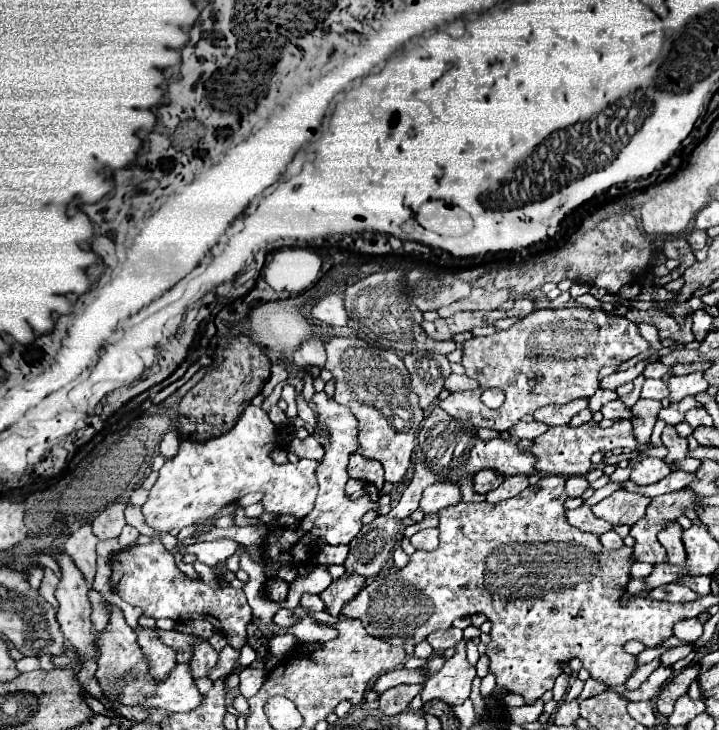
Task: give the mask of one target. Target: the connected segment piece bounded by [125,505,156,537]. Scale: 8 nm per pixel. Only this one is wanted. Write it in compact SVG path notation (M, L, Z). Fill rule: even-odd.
M128 505L125 510L125 519L127 524L135 527L141 535L152 537L156 534L155 531L146 524L140 508Z

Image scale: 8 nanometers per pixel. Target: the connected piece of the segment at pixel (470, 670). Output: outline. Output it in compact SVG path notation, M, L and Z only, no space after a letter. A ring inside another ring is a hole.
M465 639L459 641L459 645L455 645L457 653L445 661L445 665L441 667L441 671L437 671L435 675L431 675L423 689L421 689L421 699L423 703L431 701L431 699L439 699L453 705L463 703L469 693L471 693L471 683L475 679L475 667L469 665L467 657L465 657Z

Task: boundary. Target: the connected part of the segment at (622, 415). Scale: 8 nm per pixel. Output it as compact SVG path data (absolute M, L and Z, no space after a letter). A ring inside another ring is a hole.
M619 399L617 401L611 401L607 403L603 409L601 409L603 417L611 419L611 421L619 421L619 419L633 419L633 413L631 409L627 409Z

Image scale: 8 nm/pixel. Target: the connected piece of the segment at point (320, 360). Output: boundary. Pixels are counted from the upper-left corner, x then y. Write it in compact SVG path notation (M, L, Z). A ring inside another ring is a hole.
M313 337L304 342L293 354L293 362L299 367L319 366L323 368L326 363L326 352L323 349L323 340Z

